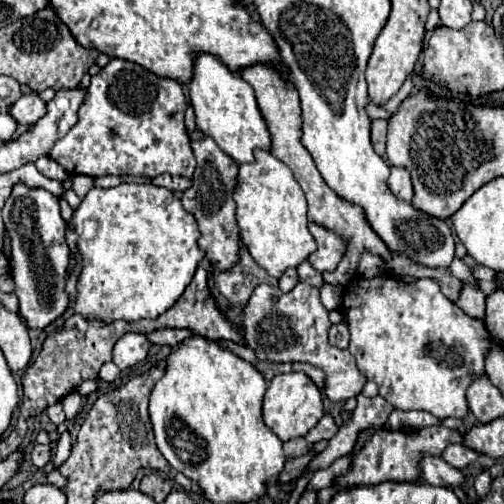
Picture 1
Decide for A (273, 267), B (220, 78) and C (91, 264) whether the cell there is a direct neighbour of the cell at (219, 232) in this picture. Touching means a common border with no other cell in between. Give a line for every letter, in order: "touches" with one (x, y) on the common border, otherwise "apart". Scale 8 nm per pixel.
A: touches (235, 206)
B: touches (221, 149)
C: touches (197, 226)

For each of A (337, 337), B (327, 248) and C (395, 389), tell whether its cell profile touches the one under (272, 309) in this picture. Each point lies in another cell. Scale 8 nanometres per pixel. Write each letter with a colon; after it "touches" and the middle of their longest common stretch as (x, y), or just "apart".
A: touches (333, 344)
B: apart
C: touches (356, 364)

